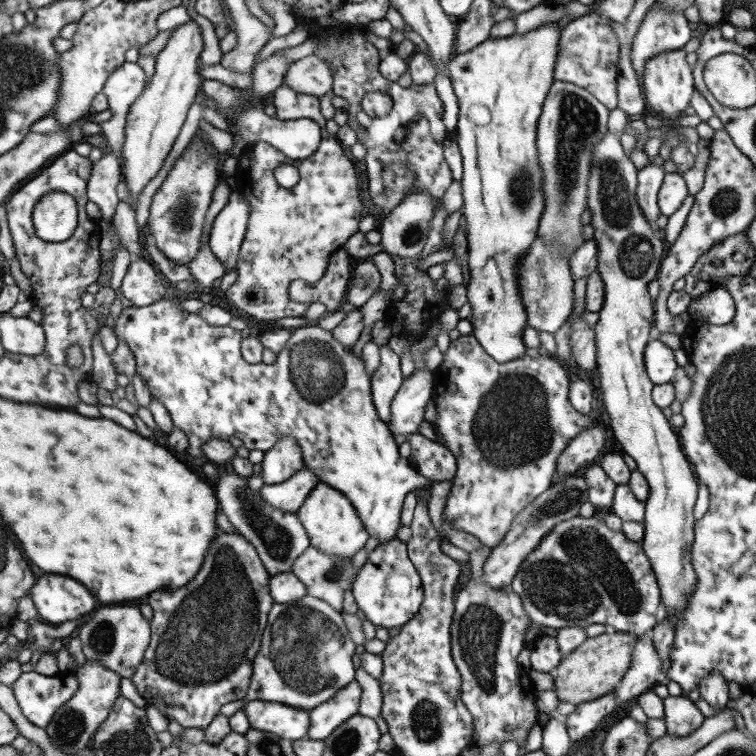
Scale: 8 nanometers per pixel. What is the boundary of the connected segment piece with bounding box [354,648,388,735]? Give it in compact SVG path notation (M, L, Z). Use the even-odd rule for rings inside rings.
M359 648L356 657L354 656L354 680L361 686L361 698L359 699L359 708L356 713L361 716L369 716L369 718L375 720L381 735L386 734L388 728L386 722L380 716L381 689L379 689L377 679L373 679L373 677L367 674L358 663L357 656L361 654L361 650L363 648Z

